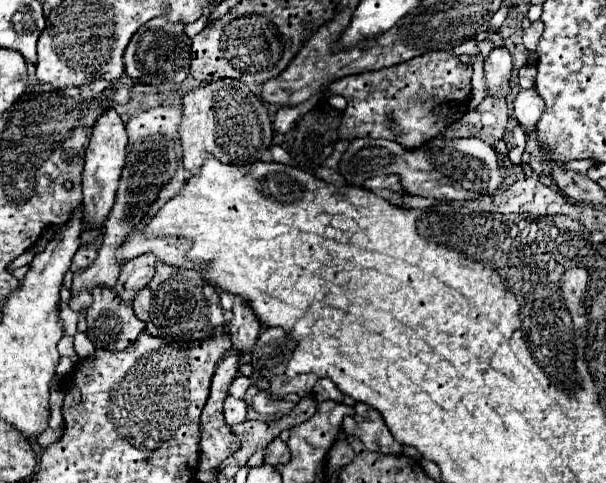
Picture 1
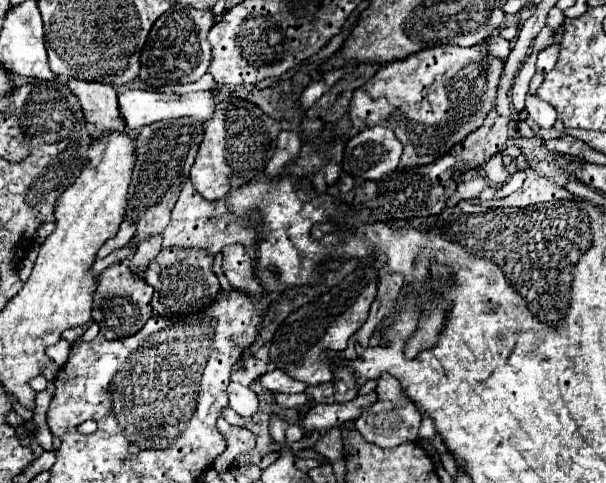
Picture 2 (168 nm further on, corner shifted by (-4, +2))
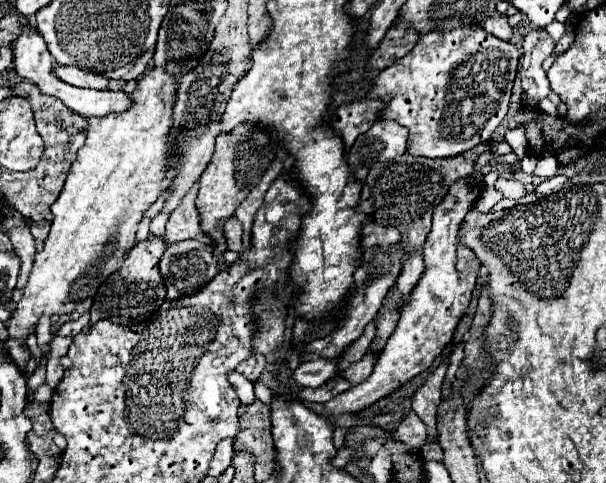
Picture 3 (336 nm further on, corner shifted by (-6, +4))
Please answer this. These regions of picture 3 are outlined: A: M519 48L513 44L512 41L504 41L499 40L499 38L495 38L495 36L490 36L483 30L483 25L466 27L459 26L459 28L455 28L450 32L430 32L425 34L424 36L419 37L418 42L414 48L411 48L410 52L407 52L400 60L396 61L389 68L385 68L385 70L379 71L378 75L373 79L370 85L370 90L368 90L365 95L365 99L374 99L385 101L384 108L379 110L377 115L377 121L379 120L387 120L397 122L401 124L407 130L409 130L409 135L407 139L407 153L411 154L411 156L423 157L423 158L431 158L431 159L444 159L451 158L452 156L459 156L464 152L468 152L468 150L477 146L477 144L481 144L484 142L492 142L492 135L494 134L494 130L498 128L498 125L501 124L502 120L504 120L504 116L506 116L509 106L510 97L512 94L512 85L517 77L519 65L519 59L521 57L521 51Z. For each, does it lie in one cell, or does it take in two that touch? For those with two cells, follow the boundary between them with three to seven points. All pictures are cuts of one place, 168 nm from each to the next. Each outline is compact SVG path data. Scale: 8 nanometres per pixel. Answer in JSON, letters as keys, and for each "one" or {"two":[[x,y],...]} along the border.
{"A":"one"}

